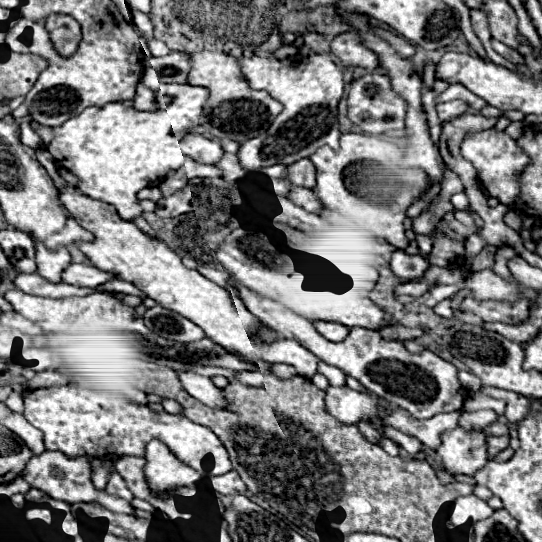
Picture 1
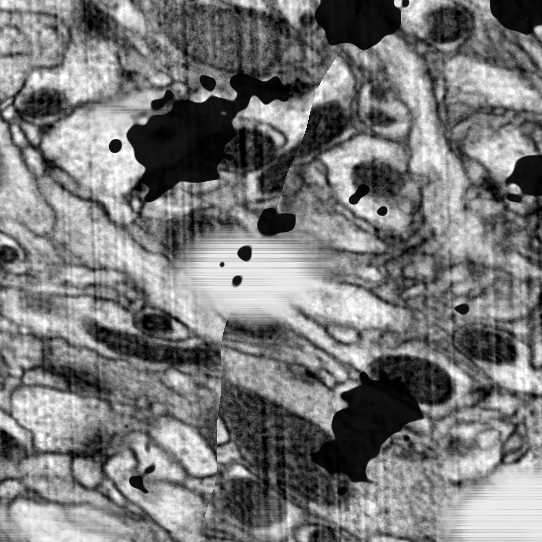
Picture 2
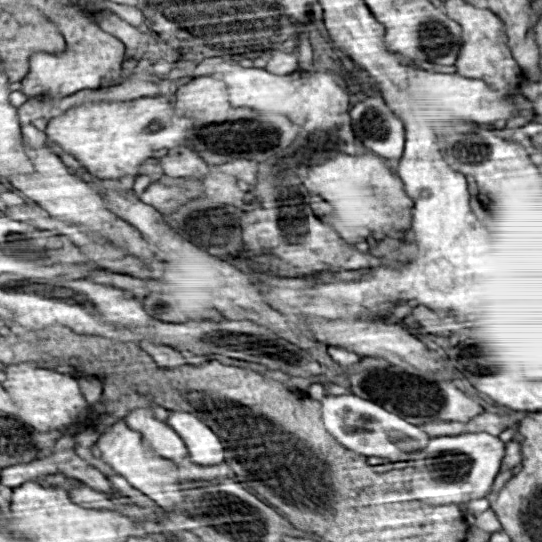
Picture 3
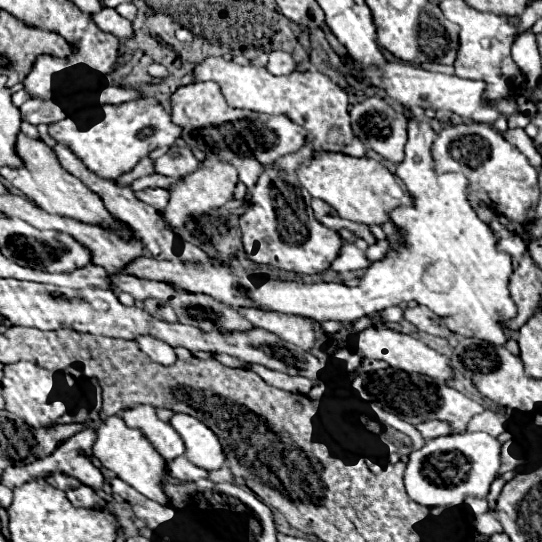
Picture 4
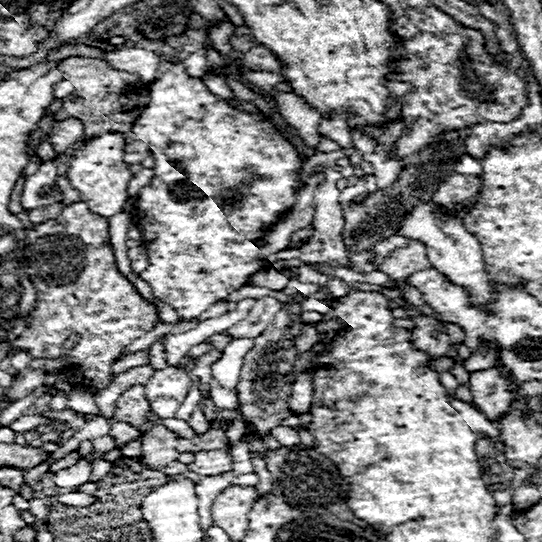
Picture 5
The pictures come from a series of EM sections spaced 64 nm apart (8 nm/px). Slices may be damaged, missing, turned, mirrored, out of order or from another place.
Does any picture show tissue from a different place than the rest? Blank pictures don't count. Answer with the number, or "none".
5

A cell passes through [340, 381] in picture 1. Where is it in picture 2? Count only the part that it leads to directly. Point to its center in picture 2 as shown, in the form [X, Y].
[101, 325]

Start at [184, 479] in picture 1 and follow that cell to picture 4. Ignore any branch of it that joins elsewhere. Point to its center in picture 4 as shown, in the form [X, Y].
[163, 436]

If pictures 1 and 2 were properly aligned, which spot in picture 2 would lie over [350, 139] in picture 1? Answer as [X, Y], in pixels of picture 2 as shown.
[361, 139]

